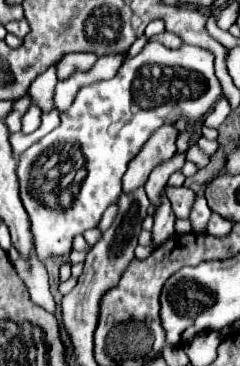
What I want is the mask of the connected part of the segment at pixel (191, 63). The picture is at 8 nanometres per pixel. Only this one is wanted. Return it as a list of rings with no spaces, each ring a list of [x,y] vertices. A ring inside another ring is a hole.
[[[148,41],[146,47],[136,57],[126,59],[116,77],[80,87],[70,109],[60,115],[62,117],[60,127],[56,127],[38,143],[28,147],[18,161],[16,173],[20,179],[20,199],[30,215],[30,227],[38,259],[70,253],[74,235],[84,233],[98,225],[102,213],[122,193],[122,175],[126,173],[130,159],[142,149],[152,131],[156,131],[164,123],[176,123],[180,115],[186,115],[190,123],[200,119],[214,105],[220,93],[222,87],[214,75],[214,55],[210,55],[210,51],[192,45],[182,45],[180,49],[174,51],[166,49],[158,41]],[[50,171],[66,171],[66,177],[60,175],[56,181],[52,181]],[[64,179],[66,189],[60,191],[58,187],[60,183],[64,183]],[[60,193],[64,195],[64,199],[58,197]]]

